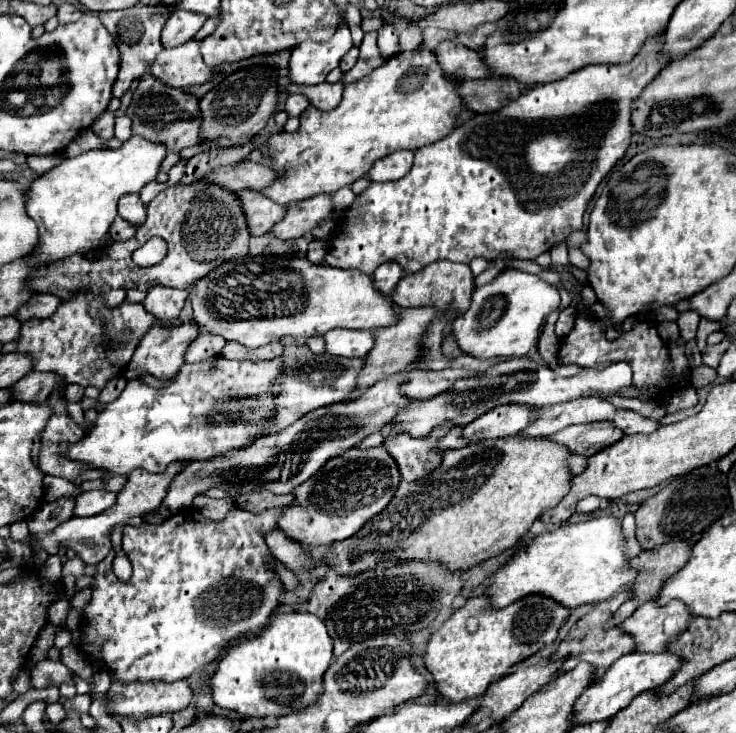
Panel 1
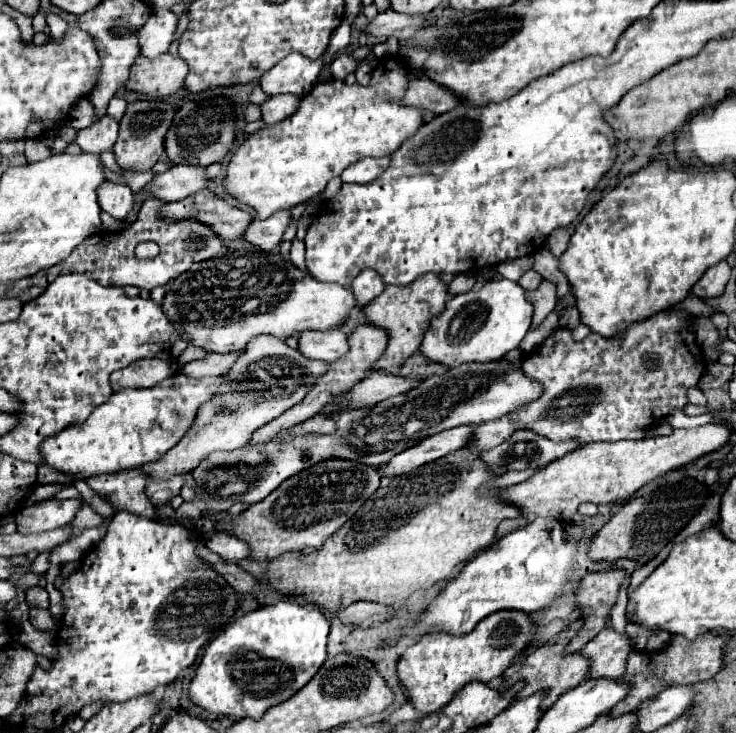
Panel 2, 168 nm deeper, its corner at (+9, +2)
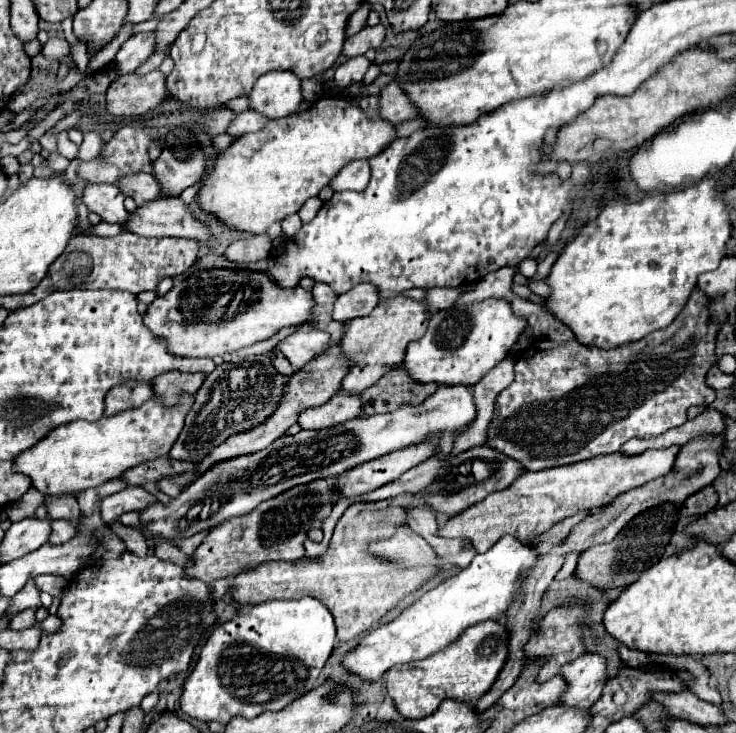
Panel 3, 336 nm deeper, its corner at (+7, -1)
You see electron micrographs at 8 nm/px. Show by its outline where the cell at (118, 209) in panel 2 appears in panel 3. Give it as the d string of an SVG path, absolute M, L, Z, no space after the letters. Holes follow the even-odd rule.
M87 185L83 191L83 203L89 211L97 213L107 223L123 223L127 219L127 209L123 205L123 195L115 185Z

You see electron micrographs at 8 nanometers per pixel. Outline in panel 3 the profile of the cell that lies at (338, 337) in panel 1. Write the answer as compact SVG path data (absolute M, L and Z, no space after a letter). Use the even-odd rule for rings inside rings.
M299 329L287 339L283 339L279 345L279 351L283 357L289 359L293 369L301 369L307 361L315 359L323 353L323 349L329 347L329 335L319 329Z

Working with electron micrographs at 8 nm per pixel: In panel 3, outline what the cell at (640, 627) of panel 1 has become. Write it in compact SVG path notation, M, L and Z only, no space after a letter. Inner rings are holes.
M581 655L563 665L559 673L567 683L567 689L557 703L569 703L569 707L591 707L601 697L601 691L605 687L605 659L601 655Z

